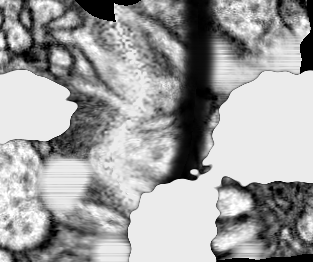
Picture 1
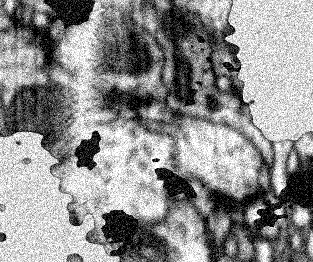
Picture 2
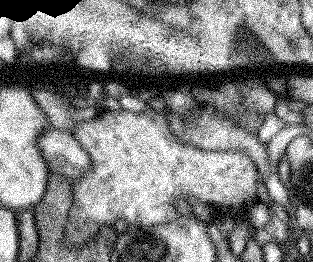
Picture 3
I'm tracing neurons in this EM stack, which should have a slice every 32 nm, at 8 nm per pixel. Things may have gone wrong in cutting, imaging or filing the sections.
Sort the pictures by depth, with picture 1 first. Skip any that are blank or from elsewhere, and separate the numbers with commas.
1, 2, 3

